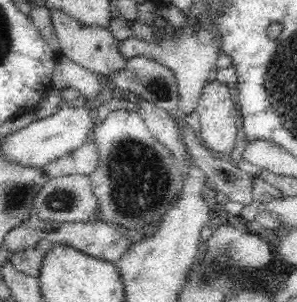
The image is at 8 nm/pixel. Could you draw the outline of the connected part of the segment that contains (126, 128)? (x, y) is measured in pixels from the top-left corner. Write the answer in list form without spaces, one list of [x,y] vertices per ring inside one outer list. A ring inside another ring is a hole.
[[[117,109],[108,114],[102,122],[97,122],[91,131],[90,139],[93,141],[97,163],[95,169],[87,175],[91,182],[91,191],[96,198],[96,216],[92,220],[111,224],[129,232],[138,232],[153,228],[158,231],[164,214],[170,210],[172,202],[179,198],[184,190],[185,169],[173,159],[173,156],[153,137],[146,121],[137,110]]]

